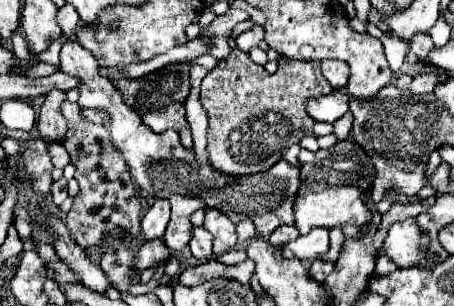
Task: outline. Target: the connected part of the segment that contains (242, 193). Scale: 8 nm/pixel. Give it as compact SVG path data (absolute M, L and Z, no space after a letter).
M66 40L62 44L60 70L80 78L80 86L78 86L80 106L104 110L110 116L108 128L110 128L112 144L122 152L130 168L130 174L134 176L134 182L140 186L140 190L152 194L154 198L170 198L170 194L196 192L206 202L206 208L222 210L232 218L232 222L240 222L242 218L250 216L260 236L270 236L272 230L282 224L294 224L292 204L296 198L296 190L300 186L300 176L298 176L300 170L292 168L286 160L280 160L270 170L254 176L228 176L216 172L208 162L200 164L194 154L186 152L186 148L180 144L176 130L166 130L162 134L156 134L148 126L144 126L140 116L124 104L118 88L100 74L100 64L96 62L96 58L74 40Z

